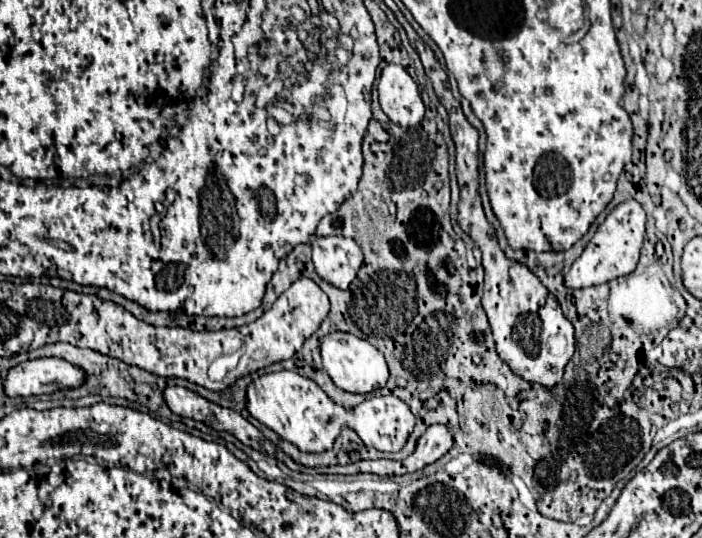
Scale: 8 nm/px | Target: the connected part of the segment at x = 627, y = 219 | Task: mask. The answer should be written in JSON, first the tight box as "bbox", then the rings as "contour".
{"bbox":[564,199,646,289],"contour":[[[634,199],[622,201],[598,225],[594,237],[590,239],[590,243],[586,245],[582,255],[572,263],[570,271],[564,275],[565,285],[570,289],[582,289],[582,287],[608,283],[616,277],[632,273],[636,269],[638,257],[640,257],[640,247],[642,247],[642,239],[644,239],[644,223],[646,223],[646,213],[644,213],[642,205]]]}

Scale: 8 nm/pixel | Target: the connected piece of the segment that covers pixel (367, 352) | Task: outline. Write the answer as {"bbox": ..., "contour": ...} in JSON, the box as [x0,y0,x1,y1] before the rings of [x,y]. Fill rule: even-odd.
{"bbox":[322,331,388,393],"contour":[[[344,331],[330,333],[322,339],[322,365],[334,385],[348,393],[372,393],[384,387],[388,381],[388,365],[384,361],[384,355],[368,341]]]}

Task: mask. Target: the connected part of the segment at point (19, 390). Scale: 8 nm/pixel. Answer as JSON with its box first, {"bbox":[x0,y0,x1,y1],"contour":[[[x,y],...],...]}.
{"bbox":[4,357,86,397],"contour":[[[56,357],[24,361],[8,371],[4,391],[8,397],[50,395],[60,389],[76,389],[86,383],[84,371]]]}

